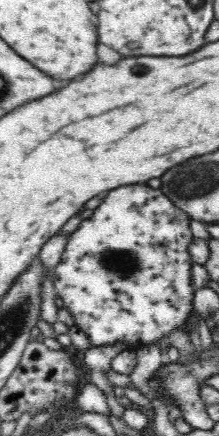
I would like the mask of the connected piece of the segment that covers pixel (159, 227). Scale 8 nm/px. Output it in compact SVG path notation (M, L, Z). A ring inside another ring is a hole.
M142 183L142 185L128 185L128 187L112 189L106 195L106 199L102 201L102 204L95 210L96 213L87 220L84 220L79 225L79 228L72 233L66 249L62 251L62 261L54 269L54 285L56 286L56 291L58 291L58 296L65 303L63 307L71 313L74 322L76 322L75 325L87 335L93 346L112 345L120 342L128 347L128 349L136 350L145 345L156 345L161 351L162 346L160 343L175 330L183 331L188 319L190 319L190 313L194 311L193 300L196 289L194 289L191 280L191 267L194 262L188 250L194 238L190 229L192 219L186 212L178 208L168 196L163 194L160 188L153 189L150 186L146 187L146 185L146 183Z

